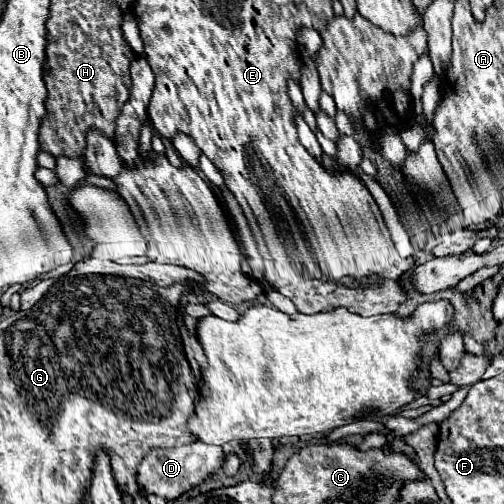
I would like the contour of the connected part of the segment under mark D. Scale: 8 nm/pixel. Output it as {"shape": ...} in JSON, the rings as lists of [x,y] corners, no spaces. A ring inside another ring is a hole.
{"shape":[[[192,442],[192,444],[176,446],[176,448],[154,448],[142,458],[138,466],[138,476],[136,476],[138,492],[144,498],[150,494],[160,494],[160,498],[172,502],[180,494],[200,484],[204,478],[218,474],[222,460],[224,460],[224,454],[220,446],[208,446],[202,442]]]}

